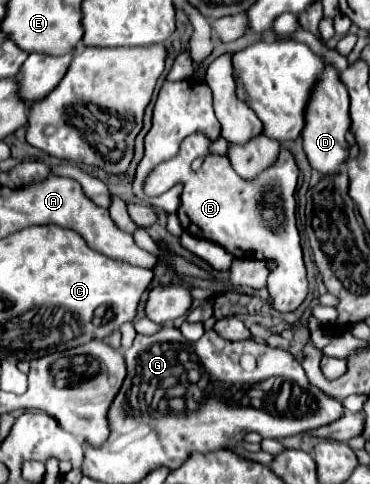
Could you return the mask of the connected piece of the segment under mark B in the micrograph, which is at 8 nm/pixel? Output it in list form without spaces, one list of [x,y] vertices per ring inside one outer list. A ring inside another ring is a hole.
[[[192,133],[182,141],[180,153],[176,159],[158,165],[162,171],[152,171],[148,179],[160,177],[176,177],[176,181],[184,183],[180,211],[188,217],[186,231],[198,233],[200,237],[222,245],[228,253],[236,257],[236,249],[244,251],[246,259],[268,259],[276,261],[280,275],[278,275],[278,291],[274,297],[278,311],[294,311],[302,305],[308,295],[308,277],[302,259],[302,245],[300,233],[296,227],[296,181],[298,181],[298,167],[294,155],[288,149],[280,149],[278,159],[264,169],[254,179],[242,179],[230,165],[226,155],[212,155],[210,153],[212,141],[204,133]],[[200,159],[200,167],[194,169],[194,161]],[[268,195],[278,197],[278,211],[276,221],[266,221],[262,215],[260,201]]]

